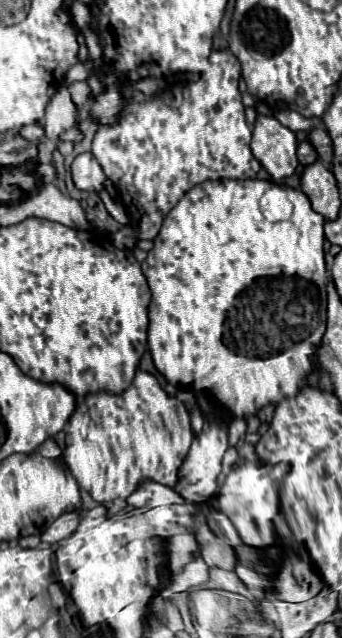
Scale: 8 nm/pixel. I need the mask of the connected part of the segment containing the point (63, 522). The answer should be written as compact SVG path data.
M76 511L74 513L64 513L40 537L42 537L44 543L52 545L52 543L58 543L58 541L66 539L68 535L72 535L76 527L78 527L78 513Z

